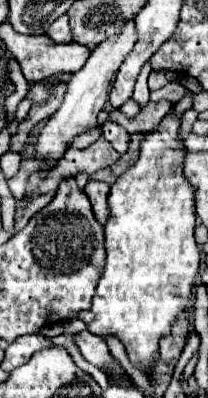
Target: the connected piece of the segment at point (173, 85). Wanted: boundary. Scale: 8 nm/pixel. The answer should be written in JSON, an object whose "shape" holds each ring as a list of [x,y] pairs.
{"shape":[[[169,82],[159,90],[151,90],[151,100],[159,102],[159,100],[169,100],[171,104],[177,104],[185,94],[185,86],[179,82]]]}

